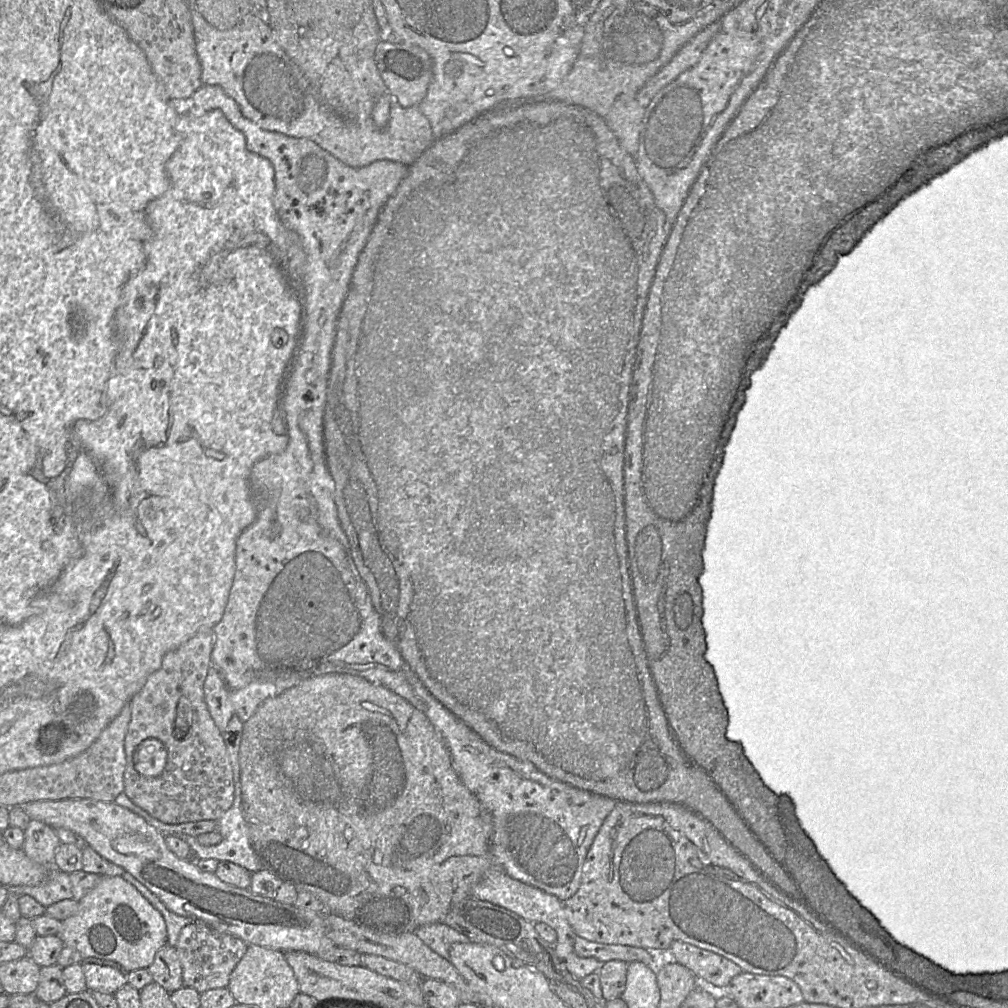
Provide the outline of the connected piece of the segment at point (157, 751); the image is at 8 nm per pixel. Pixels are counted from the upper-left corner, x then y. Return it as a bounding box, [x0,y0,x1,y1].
[133,738,167,777]

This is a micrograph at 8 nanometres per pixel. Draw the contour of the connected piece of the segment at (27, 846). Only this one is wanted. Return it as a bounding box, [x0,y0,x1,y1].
[22,820,60,865]

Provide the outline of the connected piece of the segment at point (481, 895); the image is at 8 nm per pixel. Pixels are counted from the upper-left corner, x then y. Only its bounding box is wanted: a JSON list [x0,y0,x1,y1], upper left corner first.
[470,867,604,981]

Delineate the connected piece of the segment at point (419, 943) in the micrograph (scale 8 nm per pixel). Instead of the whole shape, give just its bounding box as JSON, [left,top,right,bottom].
[324,913,481,1005]

